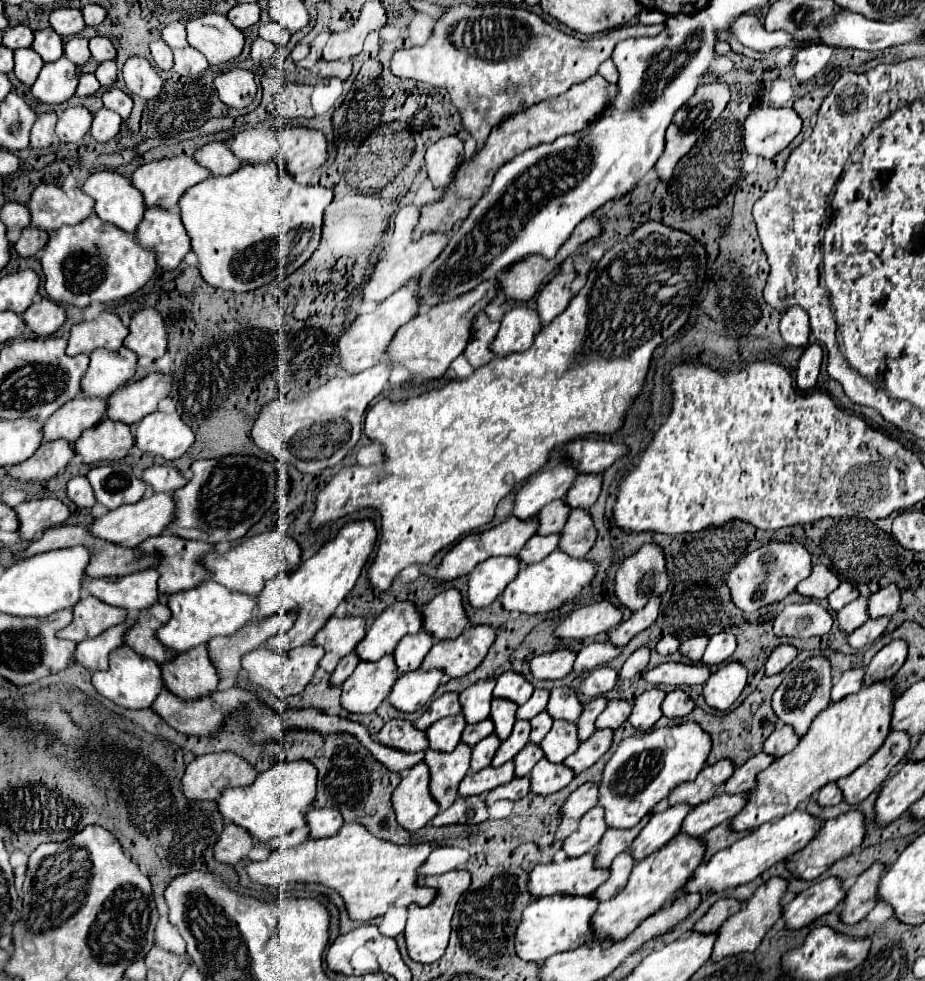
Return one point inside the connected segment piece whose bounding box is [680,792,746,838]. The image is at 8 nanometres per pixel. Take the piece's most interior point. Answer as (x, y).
(721, 808)

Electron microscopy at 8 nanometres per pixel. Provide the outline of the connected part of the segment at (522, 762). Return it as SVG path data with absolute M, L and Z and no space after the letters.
M528 744L522 748L522 752L514 758L514 768L516 768L516 778L524 778L530 774L532 766L542 758L542 750L536 744Z

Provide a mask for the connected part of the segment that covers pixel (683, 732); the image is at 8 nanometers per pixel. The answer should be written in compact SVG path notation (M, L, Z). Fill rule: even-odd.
M692 722L624 738L604 766L598 782L598 806L604 808L606 826L622 830L634 828L646 814L652 814L654 806L678 784L694 780L706 766L708 754L710 736Z

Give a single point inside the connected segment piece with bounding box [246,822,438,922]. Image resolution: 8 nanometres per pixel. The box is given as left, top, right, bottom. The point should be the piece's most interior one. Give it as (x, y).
(371, 875)

